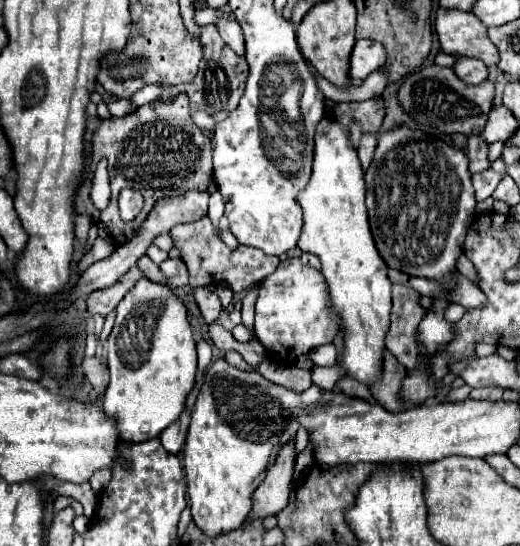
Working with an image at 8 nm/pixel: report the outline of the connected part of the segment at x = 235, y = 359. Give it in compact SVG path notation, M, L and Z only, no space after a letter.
M229 351L229 353L225 353L225 359L227 359L227 363L231 363L231 365L243 369L243 371L252 371L255 369L255 367L249 365L237 351Z

